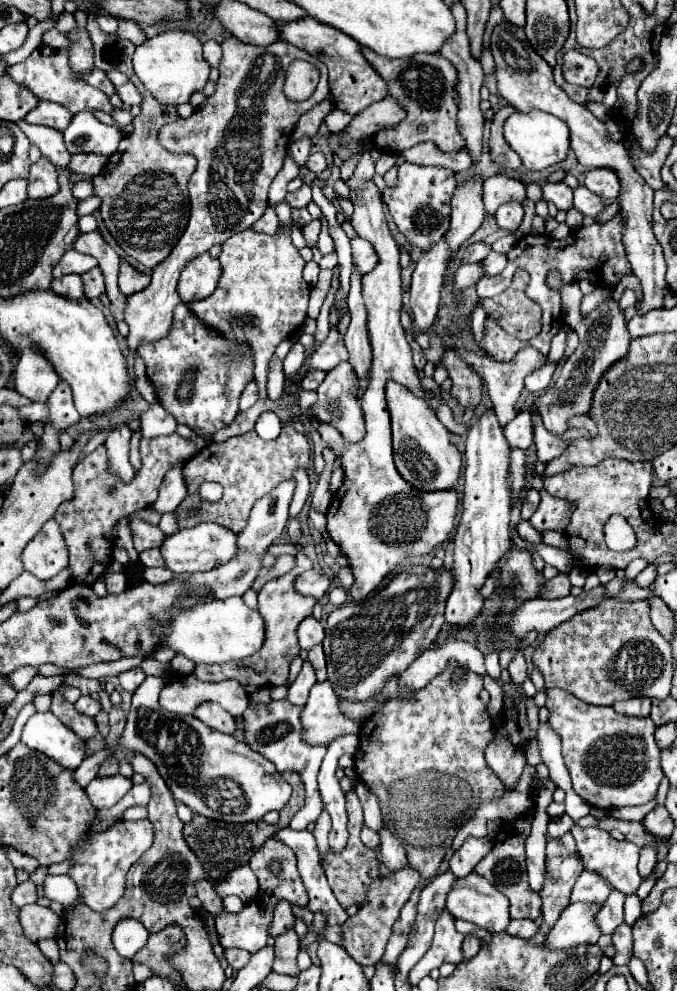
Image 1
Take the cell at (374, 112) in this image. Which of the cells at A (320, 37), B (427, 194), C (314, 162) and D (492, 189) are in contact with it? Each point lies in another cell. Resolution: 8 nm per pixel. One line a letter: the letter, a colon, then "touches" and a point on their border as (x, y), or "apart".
A: touches (370, 105)
B: apart
C: apart
D: apart

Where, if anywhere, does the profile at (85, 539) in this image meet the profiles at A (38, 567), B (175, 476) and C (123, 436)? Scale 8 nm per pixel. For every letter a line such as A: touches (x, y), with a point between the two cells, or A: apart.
A: touches (65, 540)
B: touches (164, 477)
C: touches (113, 470)

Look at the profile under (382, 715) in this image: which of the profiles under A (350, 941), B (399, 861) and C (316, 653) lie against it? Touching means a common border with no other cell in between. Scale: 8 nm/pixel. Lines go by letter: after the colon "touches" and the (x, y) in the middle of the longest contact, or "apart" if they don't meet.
A: touches (402, 906)
B: touches (400, 842)
C: apart

